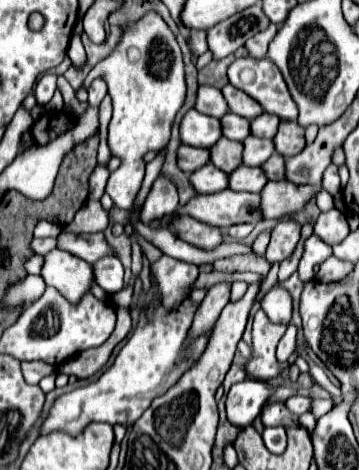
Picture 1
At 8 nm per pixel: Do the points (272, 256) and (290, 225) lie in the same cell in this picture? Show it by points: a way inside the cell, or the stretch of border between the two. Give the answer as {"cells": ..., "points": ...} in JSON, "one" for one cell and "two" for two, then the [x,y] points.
{"cells":"one","points":[[280,240]]}

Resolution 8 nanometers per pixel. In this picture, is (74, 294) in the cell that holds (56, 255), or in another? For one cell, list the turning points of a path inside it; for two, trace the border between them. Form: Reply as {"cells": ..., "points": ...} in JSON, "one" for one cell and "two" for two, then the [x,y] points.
{"cells":"one","points":[[67,278]]}

